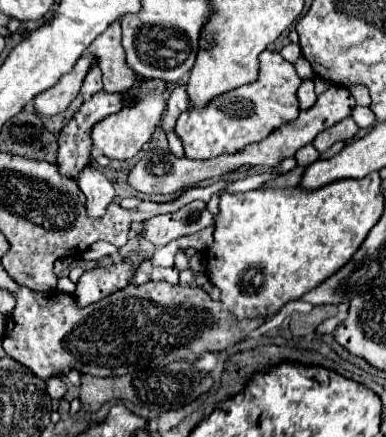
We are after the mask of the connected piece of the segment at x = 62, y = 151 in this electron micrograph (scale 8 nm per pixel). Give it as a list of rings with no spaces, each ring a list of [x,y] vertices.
[[[100,91],[100,93],[96,93],[96,97],[90,97],[88,101],[84,101],[84,105],[74,113],[72,121],[68,121],[68,123],[62,127],[60,135],[58,135],[56,165],[58,165],[60,175],[70,177],[70,179],[78,179],[80,171],[86,169],[86,167],[90,165],[90,159],[92,159],[92,137],[90,137],[92,127],[94,127],[98,121],[106,119],[108,115],[118,113],[120,107],[122,107],[122,95],[118,95],[118,93],[116,93],[116,95],[108,95],[108,93]]]

